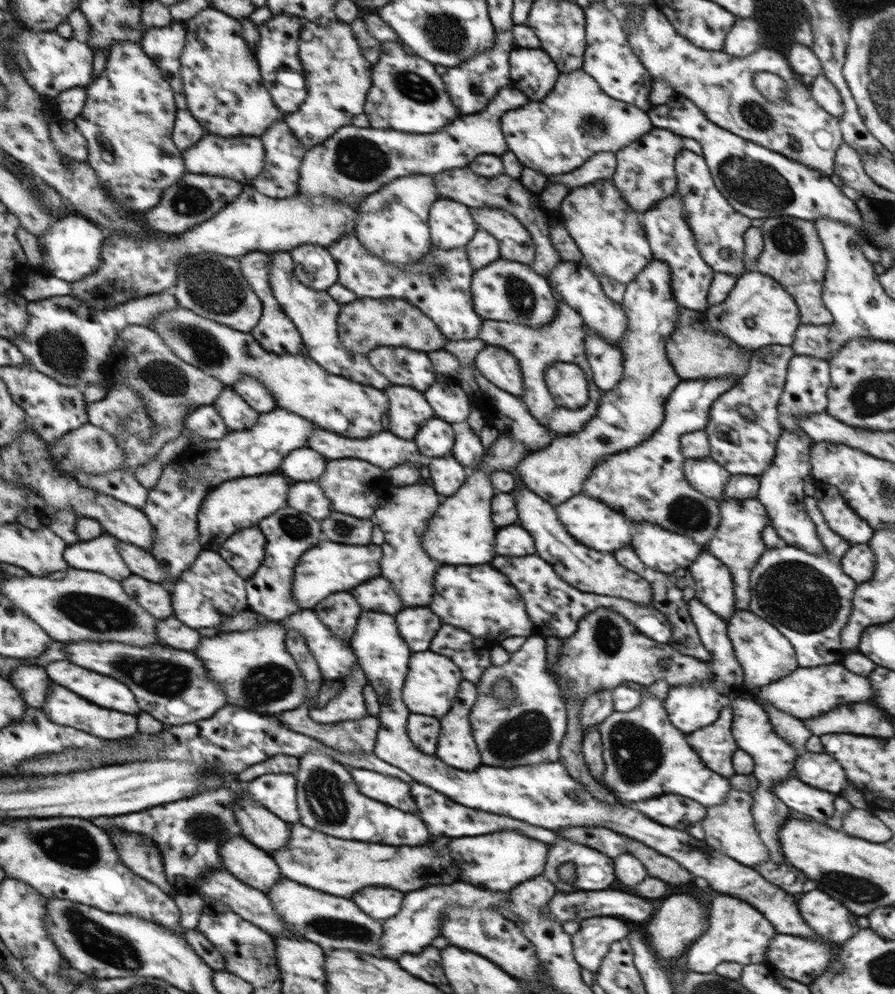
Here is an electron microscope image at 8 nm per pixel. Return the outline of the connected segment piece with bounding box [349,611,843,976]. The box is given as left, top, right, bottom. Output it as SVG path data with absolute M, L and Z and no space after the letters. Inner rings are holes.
M362 611L356 623L352 640L349 642L356 655L359 666L364 671L367 683L376 691L380 704L379 721L376 744L373 753L378 757L400 768L409 774L416 782L429 786L460 802L468 808L500 814L516 820L524 820L529 825L554 831L560 828L578 828L578 826L602 826L616 834L626 834L646 846L658 850L660 854L672 858L682 868L694 874L694 878L703 878L719 892L742 899L750 906L756 907L780 934L791 934L804 938L824 941L833 946L833 959L824 974L830 976L843 969L843 962L839 960L842 953L841 943L831 942L828 938L818 936L815 930L809 928L802 918L796 898L788 896L780 887L768 882L752 867L744 866L737 860L714 850L705 840L698 840L690 836L688 831L675 830L668 826L661 826L651 818L644 816L632 806L620 802L619 804L604 804L596 800L575 778L567 773L566 767L559 760L540 764L528 764L518 768L500 768L499 766L480 766L475 771L463 771L448 766L440 758L420 752L408 736L406 727L410 710L404 704L402 690L408 674L411 657L409 644L398 634L394 616L376 611Z

